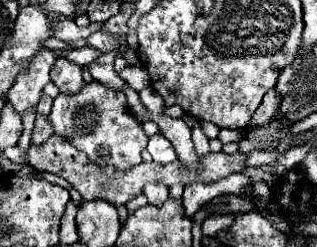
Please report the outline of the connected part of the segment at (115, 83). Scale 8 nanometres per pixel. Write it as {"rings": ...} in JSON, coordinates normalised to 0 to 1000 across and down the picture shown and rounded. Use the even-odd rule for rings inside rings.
{"rings":[[[363,211],[325,219],[325,227],[306,235],[300,251],[287,251],[281,275],[287,275],[287,300],[293,300],[293,316],[300,316],[306,332],[319,332],[325,348],[338,348],[338,356],[350,356],[350,364],[382,372],[382,364],[401,348],[401,332],[356,283],[356,243],[363,243],[363,227],[369,227]]]}

